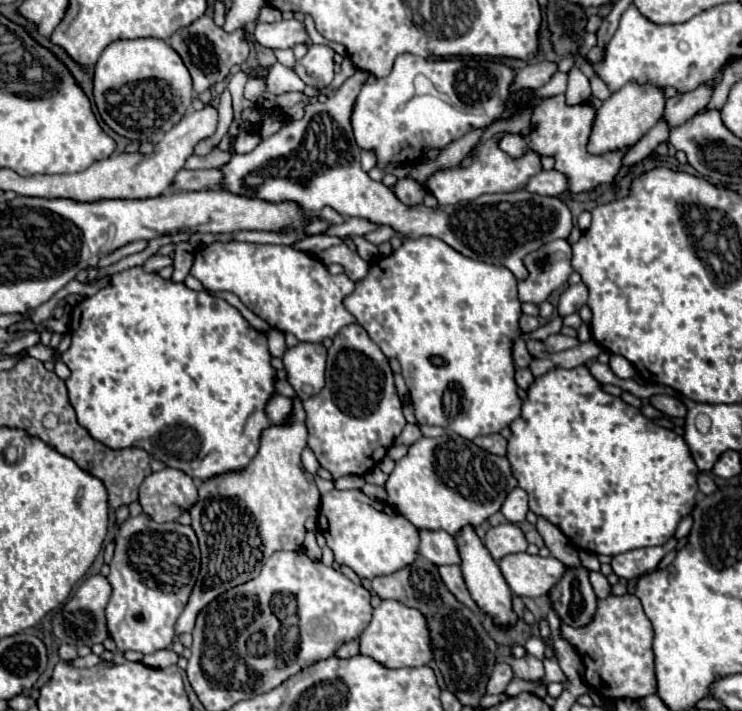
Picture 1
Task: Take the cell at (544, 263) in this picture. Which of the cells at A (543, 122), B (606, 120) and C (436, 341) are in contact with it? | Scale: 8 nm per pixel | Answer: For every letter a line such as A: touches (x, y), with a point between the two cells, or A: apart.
A: apart
B: apart
C: touches (517, 293)

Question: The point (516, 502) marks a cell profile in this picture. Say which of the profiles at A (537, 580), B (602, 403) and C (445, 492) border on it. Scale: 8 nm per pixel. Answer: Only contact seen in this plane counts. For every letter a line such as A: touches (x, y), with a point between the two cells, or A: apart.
A: apart
B: touches (527, 496)
C: touches (506, 496)

